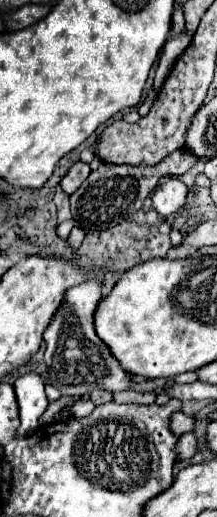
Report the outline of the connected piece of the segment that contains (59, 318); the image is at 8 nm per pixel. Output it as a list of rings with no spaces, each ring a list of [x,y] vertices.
[[[86,281],[72,287],[66,293],[66,299],[58,309],[54,321],[44,333],[44,341],[46,341],[44,357],[48,365],[48,381],[56,389],[60,389],[62,395],[70,395],[78,399],[96,389],[116,393],[116,391],[130,391],[134,387],[132,377],[124,373],[120,361],[112,357],[110,349],[96,335],[94,313],[98,309],[100,299],[102,299],[102,285],[98,281]]]

